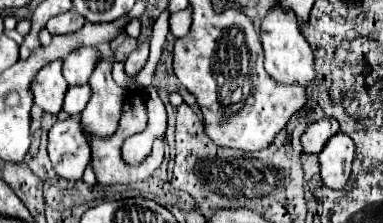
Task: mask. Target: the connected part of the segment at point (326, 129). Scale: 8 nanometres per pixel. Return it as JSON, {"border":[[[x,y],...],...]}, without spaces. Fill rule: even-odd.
{"border":[[[324,118],[320,122],[310,124],[310,128],[302,136],[302,146],[306,154],[320,154],[320,150],[326,146],[326,142],[338,134],[338,122],[334,118]]]}

